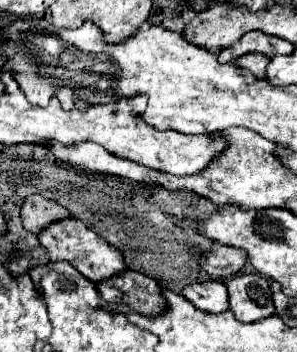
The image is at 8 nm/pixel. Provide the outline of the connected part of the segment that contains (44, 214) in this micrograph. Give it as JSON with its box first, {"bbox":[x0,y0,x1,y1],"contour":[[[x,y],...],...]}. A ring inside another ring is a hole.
{"bbox":[20,194,70,234],"contour":[[[40,194],[28,196],[22,202],[22,210],[20,210],[20,218],[22,218],[24,228],[34,234],[38,234],[40,228],[44,228],[48,222],[64,218],[64,216],[70,216],[70,212],[64,206],[60,206],[54,200],[44,198]]]}

